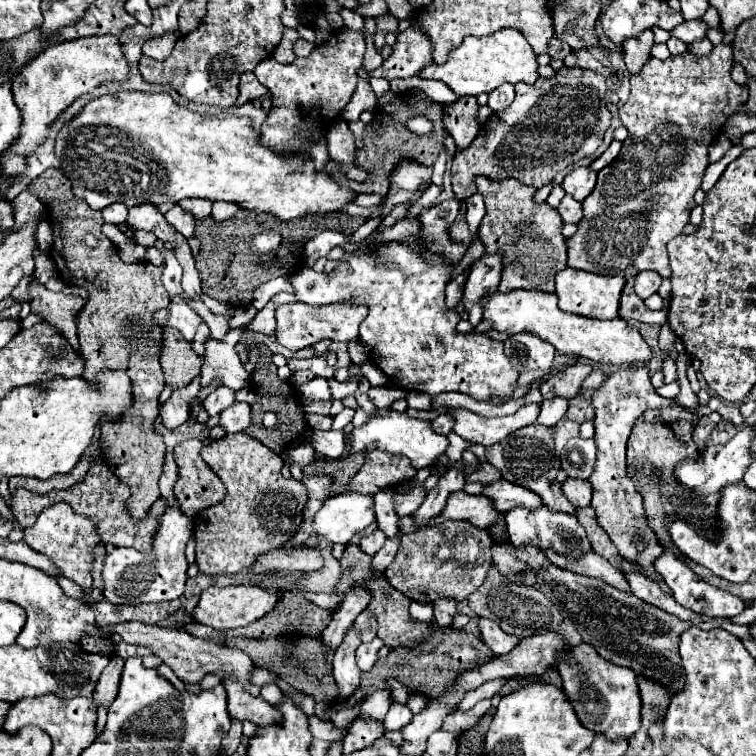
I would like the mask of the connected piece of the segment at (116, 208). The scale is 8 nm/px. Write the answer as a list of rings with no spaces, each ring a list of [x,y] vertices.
[[[111,204],[103,208],[103,220],[111,224],[121,224],[127,220],[127,206],[125,204]]]

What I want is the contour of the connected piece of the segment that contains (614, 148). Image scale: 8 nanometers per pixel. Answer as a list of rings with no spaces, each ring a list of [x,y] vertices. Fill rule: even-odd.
[[[613,140],[611,146],[609,146],[609,148],[607,148],[607,150],[597,158],[597,160],[591,162],[591,168],[593,168],[595,172],[599,172],[601,168],[605,168],[607,164],[611,164],[611,162],[617,158],[619,150],[621,150],[621,142],[619,142],[619,140]]]

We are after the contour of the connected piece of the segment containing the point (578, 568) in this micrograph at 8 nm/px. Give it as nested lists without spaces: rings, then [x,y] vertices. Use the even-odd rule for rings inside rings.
[[[551,550],[545,552],[545,556],[551,560],[551,564],[559,566],[559,568],[567,568],[567,570],[573,570],[577,574],[583,574],[583,576],[593,576],[593,578],[601,578],[603,582],[607,582],[609,586],[617,588],[617,590],[623,590],[623,592],[631,592],[625,576],[621,570],[615,570],[609,560],[605,560],[603,556],[599,556],[597,552],[589,552],[585,554],[585,558],[579,558],[577,562],[569,560],[569,558],[563,558]]]

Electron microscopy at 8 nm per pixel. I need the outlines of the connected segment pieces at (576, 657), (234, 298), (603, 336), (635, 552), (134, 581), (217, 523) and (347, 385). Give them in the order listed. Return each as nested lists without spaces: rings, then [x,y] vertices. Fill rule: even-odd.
[[[579,644],[571,648],[571,660],[561,660],[557,666],[563,678],[563,690],[575,708],[579,720],[585,728],[593,732],[603,732],[609,740],[613,738],[629,738],[641,726],[641,698],[637,676],[631,668],[613,664],[599,656],[599,652],[591,644]]]
[[[239,210],[233,218],[217,222],[213,218],[195,220],[195,238],[201,242],[201,250],[197,252],[197,270],[201,274],[203,292],[209,298],[227,302],[231,306],[247,306],[253,302],[253,292],[259,284],[269,282],[277,276],[291,276],[293,272],[303,268],[303,246],[309,238],[317,236],[323,230],[343,230],[347,234],[355,232],[365,222],[363,216],[351,216],[347,212],[331,212],[331,214],[305,214],[301,218],[281,222],[279,218],[273,218],[273,214],[267,212],[255,212],[255,210]],[[263,230],[275,230],[283,236],[283,242],[287,242],[287,258],[285,252],[277,254],[257,254],[251,238],[253,234],[259,234]]]
[[[511,290],[511,292],[489,292],[481,298],[483,320],[491,320],[497,332],[521,334],[531,332],[541,340],[549,342],[561,354],[573,354],[595,364],[631,364],[645,362],[651,358],[649,346],[643,342],[639,330],[623,318],[593,320],[577,314],[567,314],[557,306],[557,296],[547,292]]]
[[[631,364],[627,368],[617,370],[611,374],[599,390],[593,394],[593,406],[595,406],[595,444],[597,444],[597,464],[595,472],[589,478],[593,486],[593,500],[591,508],[597,514],[599,526],[609,534],[611,542],[617,546],[619,554],[637,566],[647,578],[651,578],[657,584],[665,584],[661,580],[661,574],[655,570],[655,560],[661,556],[663,546],[659,544],[655,532],[649,528],[647,514],[643,510],[643,498],[635,490],[633,482],[627,478],[627,438],[631,434],[631,428],[635,420],[647,410],[647,408],[663,408],[663,406],[679,406],[673,398],[663,398],[655,392],[651,386],[651,380],[647,376],[649,368],[645,364]],[[637,540],[643,542],[643,548],[639,550]]]
[[[167,508],[161,518],[161,526],[155,534],[153,552],[141,554],[131,548],[115,548],[105,554],[103,560],[103,598],[111,604],[145,604],[175,600],[185,592],[187,582],[187,558],[185,544],[191,538],[191,518],[177,508]]]
[[[239,432],[203,446],[201,458],[227,488],[223,502],[203,510],[203,514],[197,514],[195,518],[197,564],[201,572],[239,572],[241,568],[251,566],[261,554],[285,544],[299,530],[307,492],[295,478],[285,480],[281,476],[283,460],[279,454]],[[257,508],[263,508],[263,514],[259,514]]]
[[[352,363],[351,368],[349,368],[349,380],[347,382],[337,382],[335,378],[329,378],[329,386],[331,386],[331,394],[333,394],[333,400],[343,400],[345,396],[353,394],[355,390],[358,389],[358,381],[362,375],[359,372],[359,366]]]

